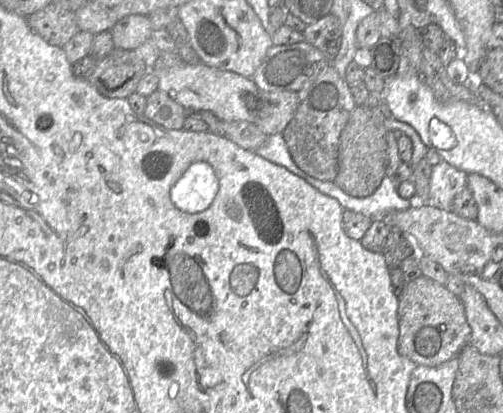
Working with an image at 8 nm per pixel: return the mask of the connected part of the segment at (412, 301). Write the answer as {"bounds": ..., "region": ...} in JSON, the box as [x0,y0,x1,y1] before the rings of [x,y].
{"bounds":[398,275,471,366],"region":[[[423,275],[408,282],[398,296],[398,353],[417,365],[438,366],[469,345],[471,328],[460,299],[445,286]]]}

